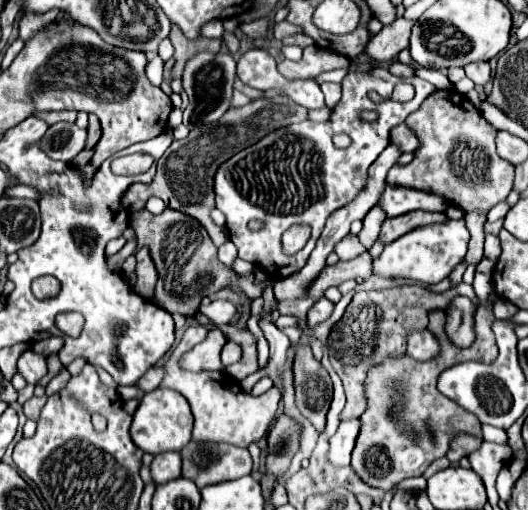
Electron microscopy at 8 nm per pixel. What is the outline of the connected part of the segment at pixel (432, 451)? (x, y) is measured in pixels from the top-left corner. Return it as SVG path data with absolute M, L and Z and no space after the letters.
M479 307L475 317L475 333L477 339L471 347L461 349L455 347L445 333L445 311L429 313L429 329L441 343L441 353L437 359L419 363L411 357L403 355L397 359L385 359L379 367L373 367L367 375L367 409L361 415L361 433L357 437L351 467L355 473L373 487L381 487L389 491L393 485L407 477L419 477L425 469L435 461L447 455L451 441L457 433L467 433L473 437L483 437L481 423L475 415L457 407L451 399L437 391L437 377L451 365L463 361L483 361L491 363L497 355L495 337L491 331L493 311L491 307Z

